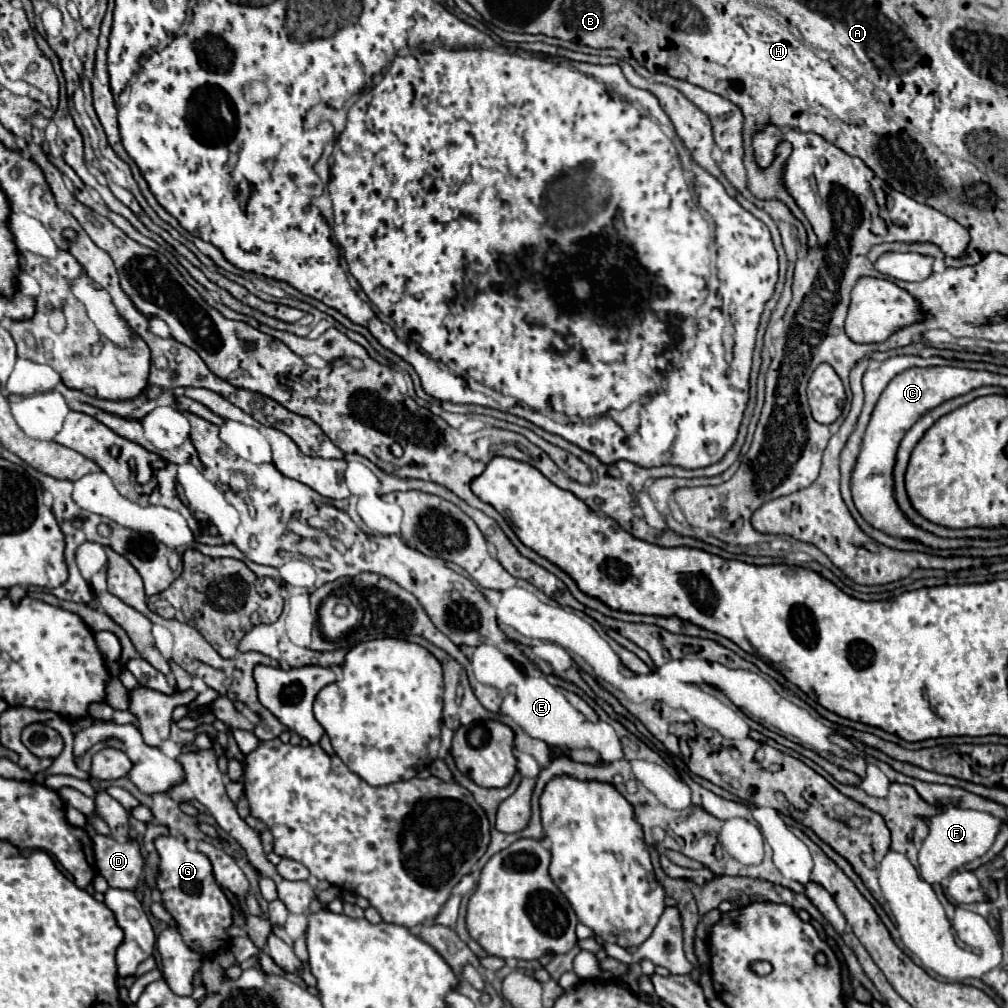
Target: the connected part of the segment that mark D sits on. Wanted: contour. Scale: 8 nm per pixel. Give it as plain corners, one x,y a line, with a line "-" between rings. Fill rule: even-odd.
96,835
92,841
96,869
108,881
108,885
118,889
136,889
144,867
138,841
116,841
110,835

